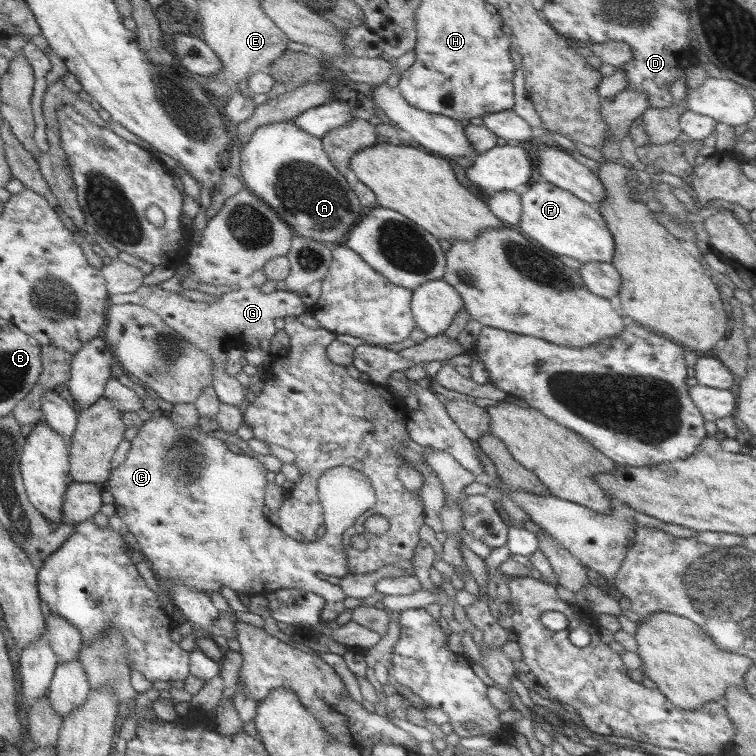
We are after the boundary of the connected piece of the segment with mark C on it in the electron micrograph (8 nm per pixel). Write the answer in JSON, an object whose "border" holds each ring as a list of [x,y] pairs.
{"border":[[[156,413],[148,422],[144,422],[139,430],[140,432],[132,438],[132,446],[125,455],[126,460],[124,460],[124,464],[120,464],[118,468],[113,470],[111,476],[107,478],[104,488],[112,493],[117,515],[120,516],[120,520],[122,520],[122,515],[124,516],[124,524],[129,532],[134,534],[138,544],[140,544],[142,556],[145,556],[145,561],[150,563],[150,568],[152,568],[152,571],[156,573],[160,580],[172,581],[172,583],[178,583],[178,585],[184,585],[192,590],[198,590],[206,594],[209,594],[209,592],[220,593],[222,586],[226,586],[226,588],[231,588],[236,593],[242,592],[242,594],[249,594],[250,596],[272,592],[273,590],[298,589],[317,594],[328,603],[335,603],[346,598],[341,587],[330,584],[327,578],[333,576],[342,579],[349,574],[346,566],[347,554],[342,544],[344,531],[350,528],[355,523],[355,520],[362,516],[364,512],[370,511],[370,508],[376,502],[376,494],[371,486],[371,481],[364,474],[358,473],[349,467],[335,467],[326,470],[320,476],[317,483],[316,496],[323,509],[323,522],[326,532],[322,537],[317,537],[312,542],[300,542],[292,537],[288,537],[277,526],[274,526],[267,516],[264,516],[264,491],[266,491],[268,484],[266,480],[268,467],[259,460],[246,456],[244,453],[234,454],[234,452],[230,452],[224,441],[218,440],[214,436],[208,436],[205,428],[202,428],[202,430],[176,428],[172,424],[170,417],[160,413]]]}

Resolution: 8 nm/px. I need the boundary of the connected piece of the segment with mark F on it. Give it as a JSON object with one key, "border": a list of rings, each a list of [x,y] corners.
{"border":[[[544,180],[528,186],[528,190],[521,195],[519,224],[518,230],[528,240],[534,240],[556,256],[569,256],[581,264],[611,263],[614,258],[614,238],[600,212],[567,190]]]}

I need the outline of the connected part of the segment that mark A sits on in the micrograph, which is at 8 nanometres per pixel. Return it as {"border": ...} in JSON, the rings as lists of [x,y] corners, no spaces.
{"border":[[[293,119],[275,122],[256,129],[241,149],[241,174],[244,188],[264,201],[285,223],[294,235],[318,242],[340,242],[362,217],[361,204],[345,175],[332,166],[323,149],[321,138],[301,131]]]}

